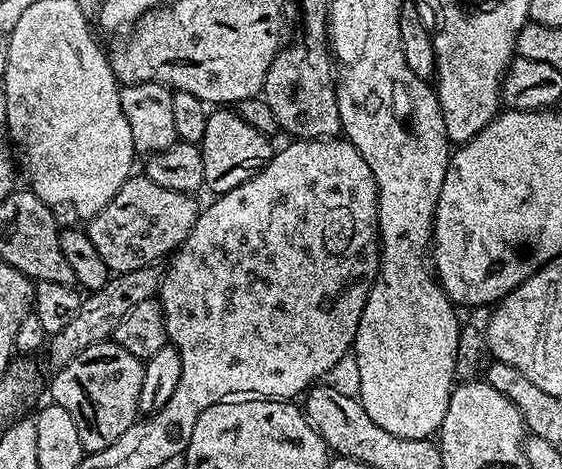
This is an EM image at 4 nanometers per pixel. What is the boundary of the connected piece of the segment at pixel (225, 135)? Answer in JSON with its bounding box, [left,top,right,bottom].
[198,110,274,193]

